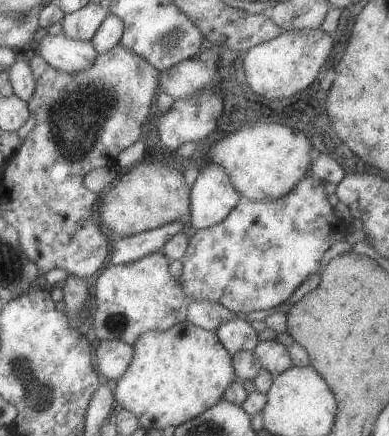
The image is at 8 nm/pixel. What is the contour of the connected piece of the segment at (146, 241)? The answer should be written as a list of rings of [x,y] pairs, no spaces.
[[[182,220],[139,234],[113,238],[110,263],[132,263],[151,253],[162,251],[168,241],[182,231],[184,222]]]

